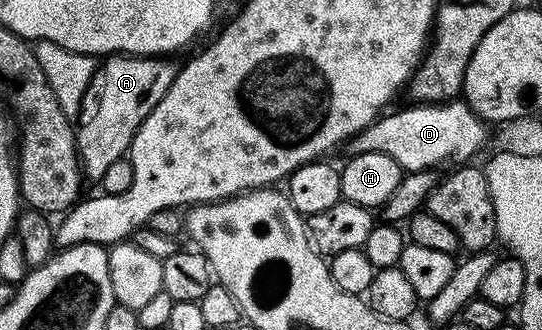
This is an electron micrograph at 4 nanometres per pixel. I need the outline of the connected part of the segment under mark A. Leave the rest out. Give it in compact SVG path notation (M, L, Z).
M115 54L104 59L99 70L101 87L97 90L97 107L94 108L93 115L87 120L85 118L75 130L77 157L81 159L81 168L86 179L100 180L110 164L115 164L115 160L128 155L135 132L141 127L143 120L147 120L147 116L153 111L155 104L159 104L159 100L163 100L167 88L171 88L171 84L175 80L178 67L172 66L169 62L172 61L165 56L134 56L131 54Z

